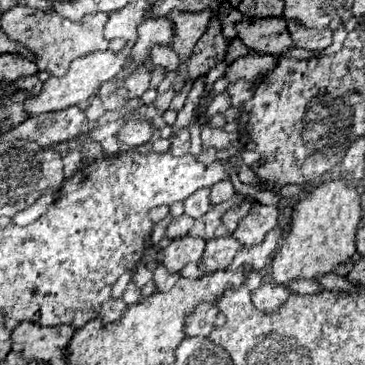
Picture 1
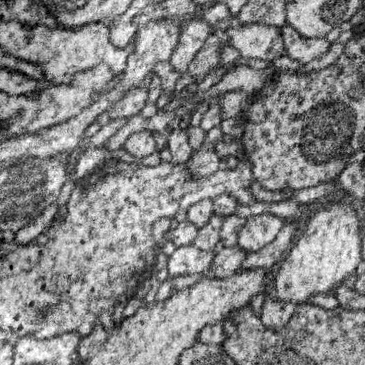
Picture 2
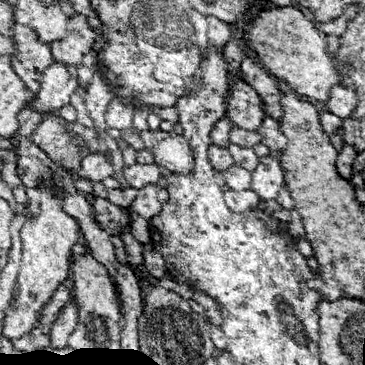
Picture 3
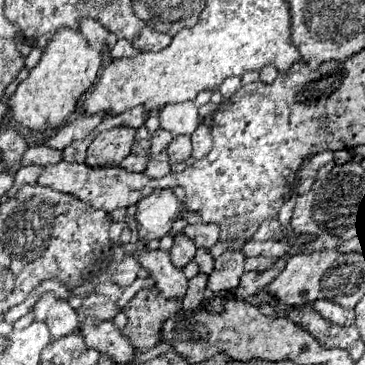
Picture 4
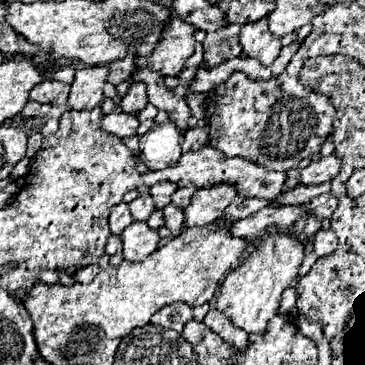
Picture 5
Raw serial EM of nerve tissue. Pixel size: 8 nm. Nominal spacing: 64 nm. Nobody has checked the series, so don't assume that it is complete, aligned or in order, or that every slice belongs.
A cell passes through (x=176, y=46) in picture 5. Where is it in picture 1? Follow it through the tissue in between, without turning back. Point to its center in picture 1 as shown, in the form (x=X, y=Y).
(x=189, y=27)

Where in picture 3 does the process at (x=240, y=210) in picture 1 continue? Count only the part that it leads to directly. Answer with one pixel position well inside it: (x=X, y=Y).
(x=242, y=137)

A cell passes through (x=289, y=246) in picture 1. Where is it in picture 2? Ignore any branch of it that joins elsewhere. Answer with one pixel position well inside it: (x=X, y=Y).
(x=328, y=252)

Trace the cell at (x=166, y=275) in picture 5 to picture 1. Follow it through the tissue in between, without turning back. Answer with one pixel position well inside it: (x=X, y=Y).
(x=104, y=362)

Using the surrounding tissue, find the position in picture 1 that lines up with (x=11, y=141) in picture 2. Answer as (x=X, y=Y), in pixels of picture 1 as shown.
(x=9, y=128)

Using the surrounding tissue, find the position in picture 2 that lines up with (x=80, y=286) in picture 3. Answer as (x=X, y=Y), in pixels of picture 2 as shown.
(x=52, y=93)

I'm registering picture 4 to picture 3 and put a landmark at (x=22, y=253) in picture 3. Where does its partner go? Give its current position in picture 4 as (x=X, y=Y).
(x=262, y=359)

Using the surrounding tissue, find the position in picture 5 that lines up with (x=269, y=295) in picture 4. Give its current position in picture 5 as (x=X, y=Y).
(x=50, y=64)

